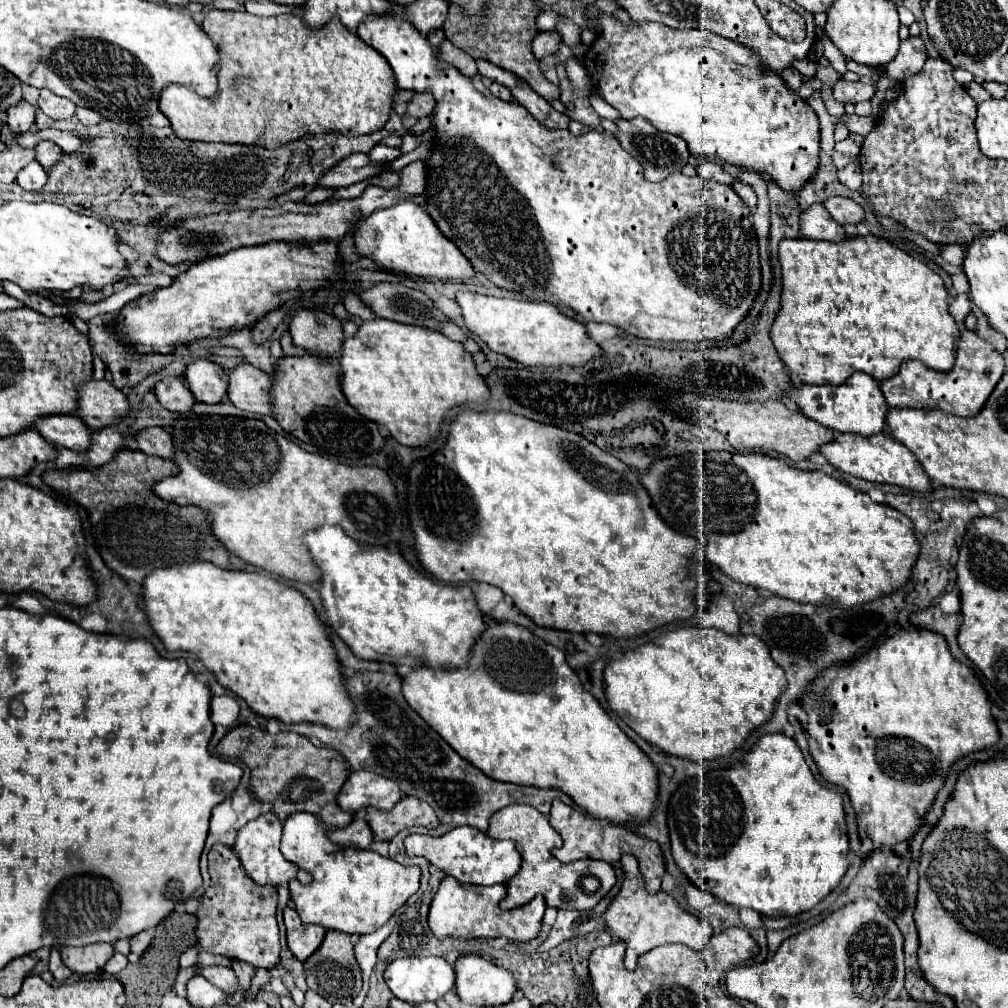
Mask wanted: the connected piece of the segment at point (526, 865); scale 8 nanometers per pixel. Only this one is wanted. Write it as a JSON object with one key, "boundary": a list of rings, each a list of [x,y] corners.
{"boundary":[[[507,805],[489,821],[489,837],[513,839],[523,857],[519,873],[507,883],[507,897],[499,903],[501,909],[515,909],[529,903],[535,895],[543,895],[549,907],[555,909],[593,909],[615,885],[615,869],[605,861],[573,861],[561,863],[551,855],[553,847],[561,847],[561,835],[551,827],[549,819],[531,805]]]}

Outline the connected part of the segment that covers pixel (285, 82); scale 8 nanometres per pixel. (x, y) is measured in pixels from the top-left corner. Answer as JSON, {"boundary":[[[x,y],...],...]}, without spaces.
{"boundary":[[[217,11],[205,13],[203,31],[217,41],[219,49],[219,89],[215,97],[199,97],[183,85],[167,85],[159,97],[159,111],[169,119],[175,135],[195,141],[225,141],[263,145],[279,149],[281,145],[301,139],[303,135],[323,135],[341,131],[343,135],[367,135],[379,131],[389,119],[391,101],[397,93],[391,67],[367,43],[359,41],[339,17],[333,17],[323,27],[307,27],[303,17],[277,15],[255,17],[247,11]]]}

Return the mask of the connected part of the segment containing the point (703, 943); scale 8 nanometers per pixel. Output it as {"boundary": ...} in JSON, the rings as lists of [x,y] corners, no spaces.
{"boundary":[[[623,855],[621,863],[625,871],[625,881],[619,895],[605,911],[605,923],[613,935],[617,935],[621,941],[627,943],[625,967],[631,971],[637,969],[639,955],[665,943],[679,943],[691,947],[693,951],[703,951],[707,947],[707,941],[711,941],[713,937],[713,927],[707,921],[699,919],[697,915],[685,911],[669,893],[665,891],[647,893],[643,875],[639,873],[637,859],[633,855]]]}

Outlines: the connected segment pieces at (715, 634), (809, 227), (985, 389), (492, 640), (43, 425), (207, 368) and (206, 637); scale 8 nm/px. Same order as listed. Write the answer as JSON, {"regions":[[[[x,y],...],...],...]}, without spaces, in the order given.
{"regions":[[[[677,627],[673,631],[661,633],[659,637],[655,637],[653,641],[647,641],[631,651],[625,651],[621,659],[613,659],[607,663],[605,671],[603,671],[603,681],[605,681],[605,697],[609,707],[639,735],[643,737],[647,743],[657,745],[661,751],[669,753],[669,755],[677,755],[677,757],[685,757],[685,759],[695,759],[695,761],[709,761],[715,757],[723,757],[731,751],[735,751],[737,747],[741,747],[741,743],[745,741],[745,737],[749,735],[749,731],[753,731],[755,727],[763,725],[769,721],[775,701],[781,695],[781,691],[785,689],[787,681],[785,681],[785,673],[783,669],[779,669],[779,665],[775,665],[775,661],[769,655],[767,645],[755,637],[755,635],[727,635],[719,629],[703,629],[703,627]]],[[[823,205],[807,207],[799,217],[801,235],[807,239],[825,239],[825,241],[841,241],[845,239],[843,227],[831,219]]],[[[963,329],[959,337],[959,349],[955,365],[951,371],[927,369],[921,361],[903,361],[899,373],[881,381],[881,391],[889,407],[917,407],[917,409],[941,409],[951,415],[971,417],[977,415],[991,395],[991,389],[1001,379],[1003,355],[997,353],[987,341],[983,341],[975,331]]],[[[517,623],[489,625],[473,643],[465,667],[413,667],[403,677],[401,689],[411,709],[415,709],[465,761],[491,779],[517,785],[557,787],[593,817],[613,823],[641,823],[651,817],[657,801],[655,765],[621,731],[599,701],[583,689],[579,677],[567,665],[563,651],[545,643],[527,627]]],[[[73,413],[45,415],[35,419],[33,429],[49,443],[71,451],[83,451],[89,445],[89,427],[77,421]]],[[[209,359],[189,361],[185,369],[185,381],[193,397],[203,403],[219,403],[227,393],[227,373],[221,365]]],[[[207,561],[181,563],[153,569],[143,579],[143,613],[169,651],[181,649],[197,655],[217,675],[217,681],[243,697],[255,713],[285,723],[307,721],[333,729],[343,729],[353,721],[353,703],[345,693],[335,649],[313,605],[297,589],[267,575],[221,569]]]]}

